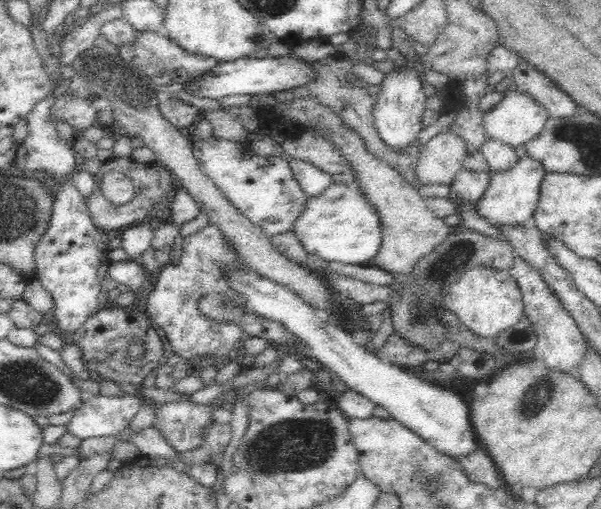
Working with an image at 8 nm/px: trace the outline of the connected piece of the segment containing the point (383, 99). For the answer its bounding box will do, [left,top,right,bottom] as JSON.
[373,68,426,151]

